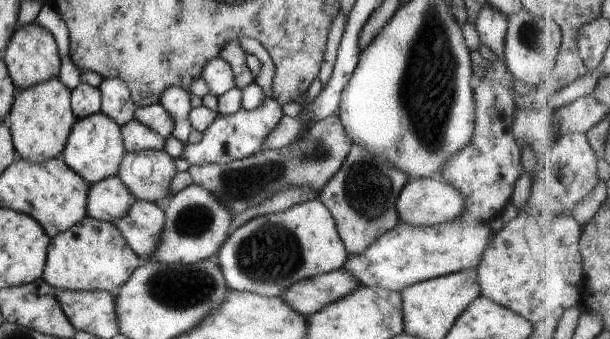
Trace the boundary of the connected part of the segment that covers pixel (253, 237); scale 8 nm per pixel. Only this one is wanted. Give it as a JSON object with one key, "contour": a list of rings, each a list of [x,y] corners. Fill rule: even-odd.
{"contour":[[[316,197],[283,212],[255,216],[233,230],[221,246],[215,259],[231,289],[253,292],[266,297],[279,297],[297,282],[341,269],[349,255],[338,234],[331,212]]]}

